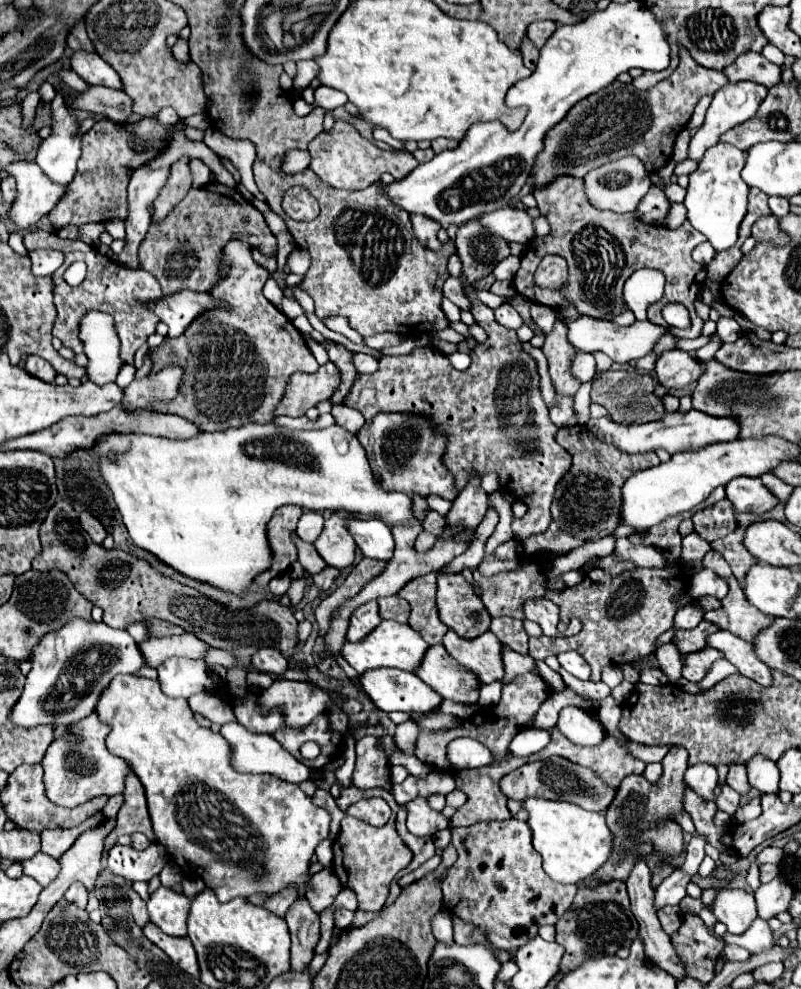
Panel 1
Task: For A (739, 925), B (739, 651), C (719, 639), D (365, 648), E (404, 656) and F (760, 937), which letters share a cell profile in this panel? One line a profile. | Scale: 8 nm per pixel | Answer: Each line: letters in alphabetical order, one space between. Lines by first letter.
A
B C
D E
F

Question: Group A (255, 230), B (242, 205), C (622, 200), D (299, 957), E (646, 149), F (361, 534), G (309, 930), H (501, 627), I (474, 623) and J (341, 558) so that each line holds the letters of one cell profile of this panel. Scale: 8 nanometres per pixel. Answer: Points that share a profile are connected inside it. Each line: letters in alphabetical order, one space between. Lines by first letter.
A B
C
D G
E
F
H
I
J

